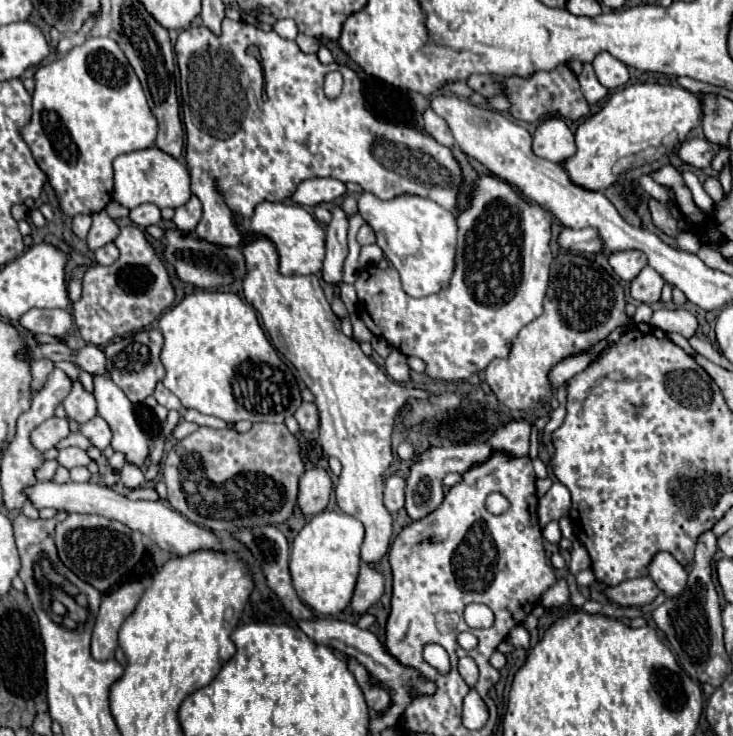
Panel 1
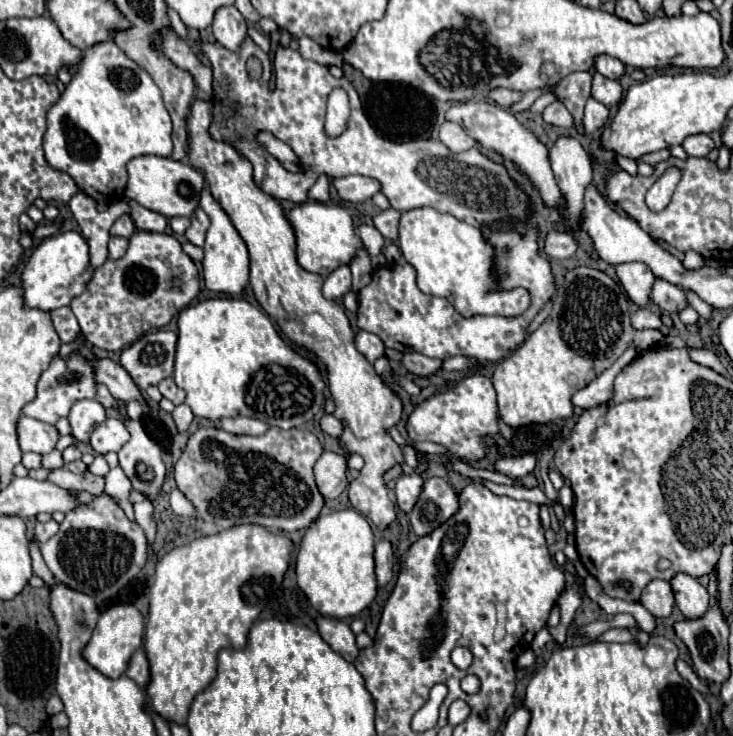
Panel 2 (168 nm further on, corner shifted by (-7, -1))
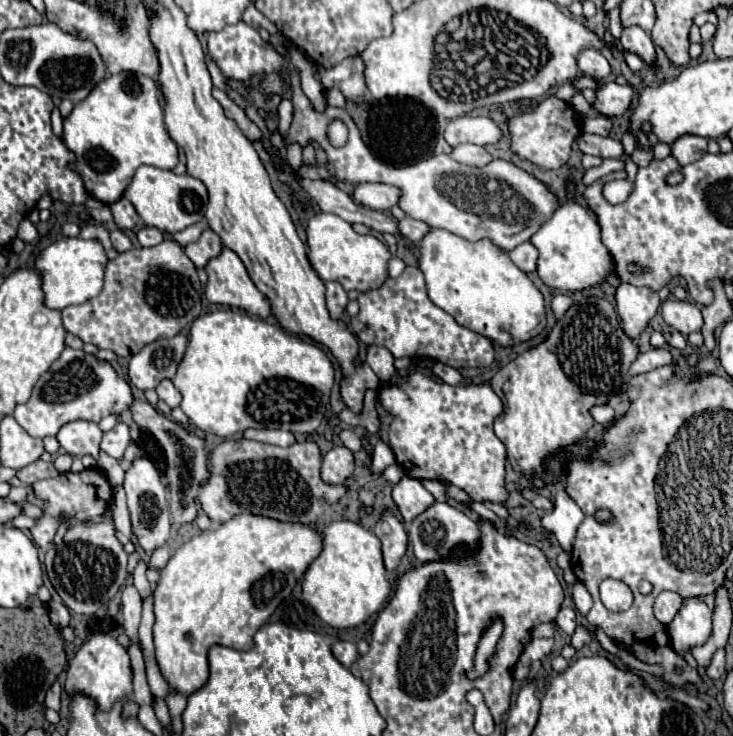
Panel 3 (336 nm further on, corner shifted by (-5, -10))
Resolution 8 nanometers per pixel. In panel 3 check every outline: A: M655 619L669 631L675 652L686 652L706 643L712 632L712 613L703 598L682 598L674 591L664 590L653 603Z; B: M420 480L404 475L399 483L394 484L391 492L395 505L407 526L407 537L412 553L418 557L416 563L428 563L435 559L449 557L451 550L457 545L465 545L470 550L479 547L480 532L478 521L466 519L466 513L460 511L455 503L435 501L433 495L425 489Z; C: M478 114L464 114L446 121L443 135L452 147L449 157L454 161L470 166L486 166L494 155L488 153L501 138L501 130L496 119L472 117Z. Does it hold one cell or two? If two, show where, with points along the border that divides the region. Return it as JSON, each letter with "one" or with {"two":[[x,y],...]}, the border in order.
{"A":{"two":[[683,598],[671,623],[666,627]]},"B":{"two":[[435,501],[420,512],[407,526]]},"C":{"two":[[452,147],[470,141],[488,147]]}}

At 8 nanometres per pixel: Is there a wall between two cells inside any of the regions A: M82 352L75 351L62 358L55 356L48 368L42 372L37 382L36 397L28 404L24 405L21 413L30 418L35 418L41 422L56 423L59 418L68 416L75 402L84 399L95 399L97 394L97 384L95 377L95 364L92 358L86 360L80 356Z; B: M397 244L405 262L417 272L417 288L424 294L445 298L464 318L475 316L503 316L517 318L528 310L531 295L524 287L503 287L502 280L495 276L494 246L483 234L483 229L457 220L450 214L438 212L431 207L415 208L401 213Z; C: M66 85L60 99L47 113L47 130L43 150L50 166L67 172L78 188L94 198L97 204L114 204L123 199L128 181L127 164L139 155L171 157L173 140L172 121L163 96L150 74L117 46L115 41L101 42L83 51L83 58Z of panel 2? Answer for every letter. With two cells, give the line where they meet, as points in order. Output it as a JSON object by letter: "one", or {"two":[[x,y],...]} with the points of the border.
{"A":"one","B":"one","C":"one"}

